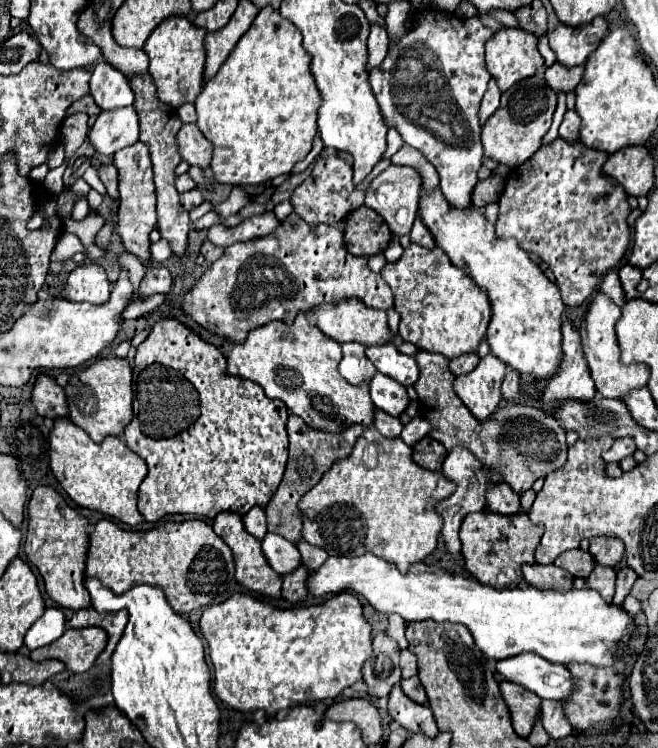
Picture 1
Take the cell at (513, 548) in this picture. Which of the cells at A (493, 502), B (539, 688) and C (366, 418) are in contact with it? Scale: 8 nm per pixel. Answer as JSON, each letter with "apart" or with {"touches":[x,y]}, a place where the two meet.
{"A":{"touches":[505,515]},"B":{"touches":[492,585]},"C":"apart"}

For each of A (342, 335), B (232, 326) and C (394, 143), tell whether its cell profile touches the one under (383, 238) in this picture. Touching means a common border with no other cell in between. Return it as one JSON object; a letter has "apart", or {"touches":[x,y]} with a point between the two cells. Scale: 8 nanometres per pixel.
{"A":"apart","B":{"touches":[347,248]},"C":"apart"}

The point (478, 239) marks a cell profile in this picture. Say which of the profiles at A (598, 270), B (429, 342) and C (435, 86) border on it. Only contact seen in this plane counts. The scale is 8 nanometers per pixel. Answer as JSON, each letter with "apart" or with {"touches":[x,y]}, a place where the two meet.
{"A":{"touches":[510,238]},"B":{"touches":[473,281]},"C":{"touches":[450,203]}}

